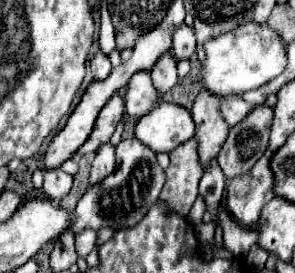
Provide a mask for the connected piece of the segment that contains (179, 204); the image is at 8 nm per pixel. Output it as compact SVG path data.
M191 138L169 152L171 164L165 170L167 182L159 196L159 200L167 202L167 208L181 216L189 214L197 198L199 180L203 176L203 164L199 164L199 152L195 152L195 144L199 142Z

